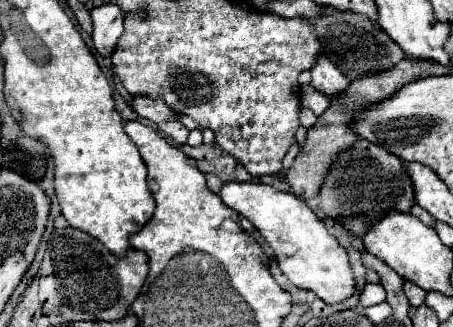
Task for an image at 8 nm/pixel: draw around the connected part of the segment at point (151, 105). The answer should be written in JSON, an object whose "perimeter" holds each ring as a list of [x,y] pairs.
{"perimeter":[[[135,97],[133,99],[133,109],[141,115],[141,117],[145,117],[145,119],[149,119],[149,121],[153,121],[153,123],[161,123],[161,121],[171,121],[171,119],[175,119],[179,113],[177,111],[171,111],[165,103],[163,103],[163,99],[147,99],[147,97]]]}

